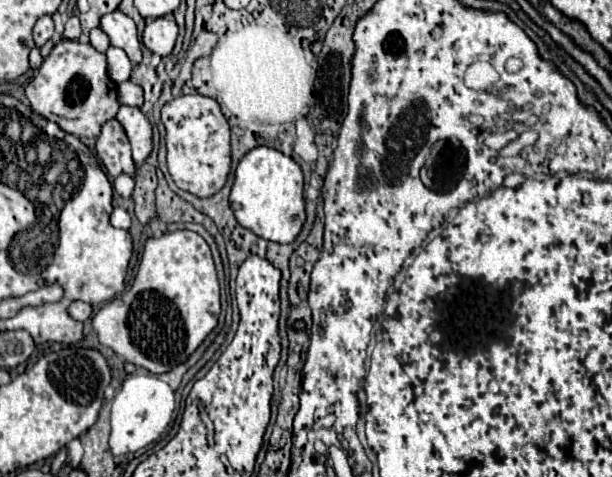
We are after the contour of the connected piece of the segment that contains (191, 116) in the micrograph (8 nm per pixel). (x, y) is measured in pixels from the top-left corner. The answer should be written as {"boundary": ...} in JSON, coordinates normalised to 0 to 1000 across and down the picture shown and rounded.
{"boundary":[[[294,199],[261,233],[271,266],[271,342],[291,396],[320,413],[343,413],[359,400],[376,358],[376,264],[358,218],[333,199]]]}

